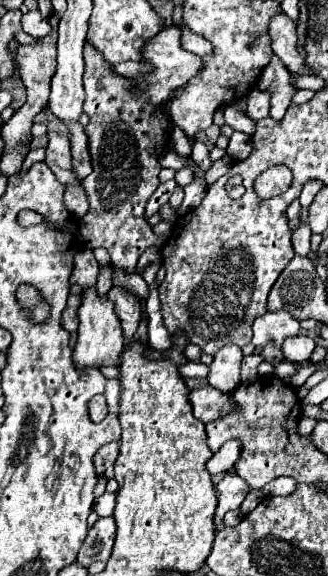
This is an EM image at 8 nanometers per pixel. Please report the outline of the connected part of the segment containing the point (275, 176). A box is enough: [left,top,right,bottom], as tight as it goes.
[255,165,292,198]

